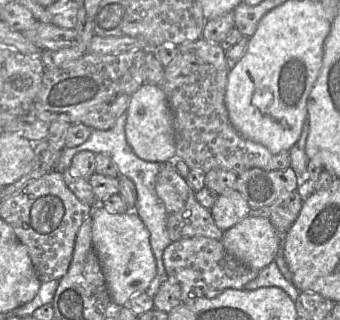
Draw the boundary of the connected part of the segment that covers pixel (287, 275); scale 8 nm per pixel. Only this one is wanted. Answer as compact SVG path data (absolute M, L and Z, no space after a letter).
M280 236L280 244L275 260L260 270L258 276L247 283L244 289L251 291L263 287L279 287L286 292L295 303L300 291L292 284L291 280L292 273L284 258L284 236Z

